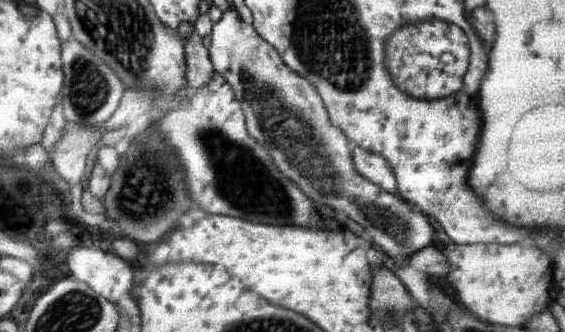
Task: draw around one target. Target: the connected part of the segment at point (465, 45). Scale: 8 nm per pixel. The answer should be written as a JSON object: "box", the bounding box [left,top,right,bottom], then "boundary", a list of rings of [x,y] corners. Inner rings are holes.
{"box":[385,20,470,101],"boundary":[[[430,20],[405,24],[387,37],[385,68],[399,91],[421,101],[441,100],[463,87],[470,46],[467,35],[456,24]]]}

